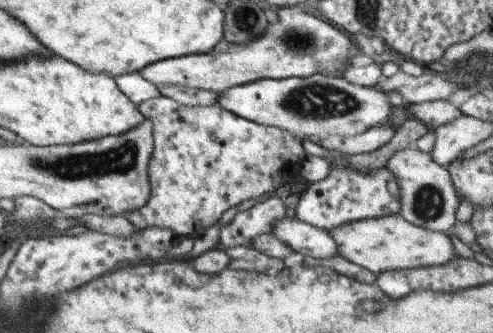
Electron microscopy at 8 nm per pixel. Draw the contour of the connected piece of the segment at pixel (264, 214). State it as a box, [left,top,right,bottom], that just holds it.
[218,196,284,248]

